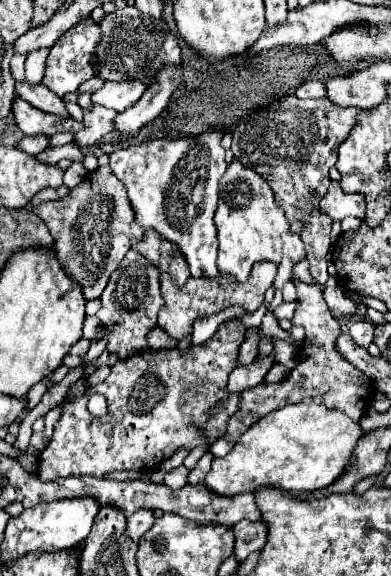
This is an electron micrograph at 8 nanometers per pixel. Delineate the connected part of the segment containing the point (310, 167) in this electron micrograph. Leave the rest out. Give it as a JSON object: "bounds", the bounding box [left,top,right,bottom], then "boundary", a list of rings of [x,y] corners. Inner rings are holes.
{"bounds":[232,94,362,288],"boundary":[[[294,94],[274,100],[272,104],[254,110],[242,118],[232,132],[232,152],[246,168],[256,170],[270,184],[276,204],[286,212],[288,220],[307,222],[300,233],[304,243],[310,272],[324,288],[328,276],[328,250],[332,220],[324,214],[318,216],[318,202],[328,192],[328,170],[338,162],[338,146],[348,138],[350,130],[358,124],[362,108],[342,108],[328,98],[300,100]]]}

